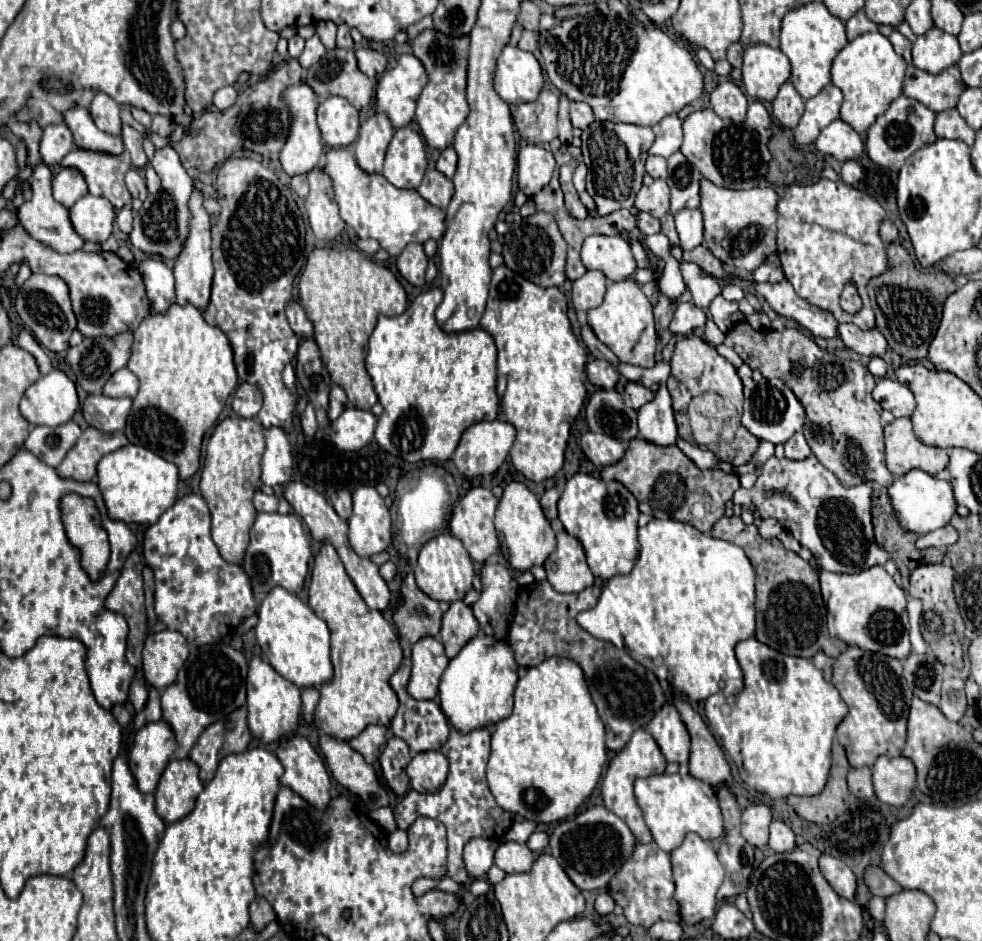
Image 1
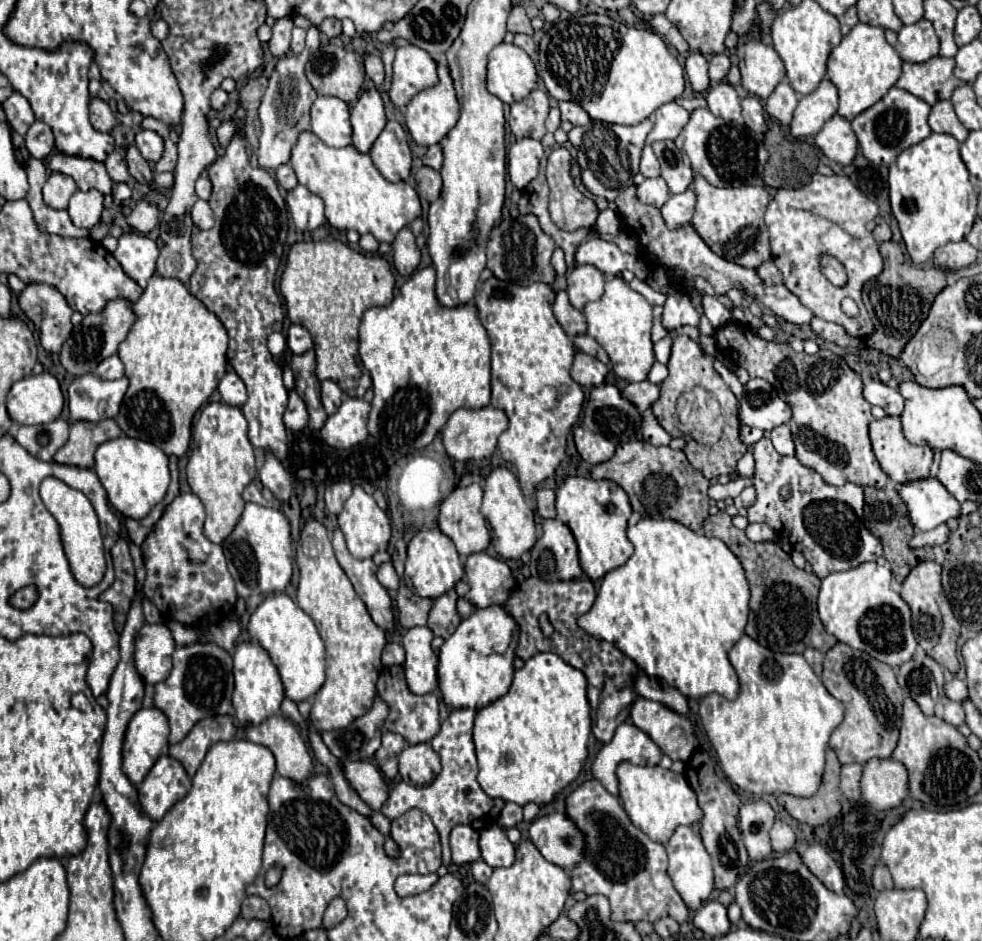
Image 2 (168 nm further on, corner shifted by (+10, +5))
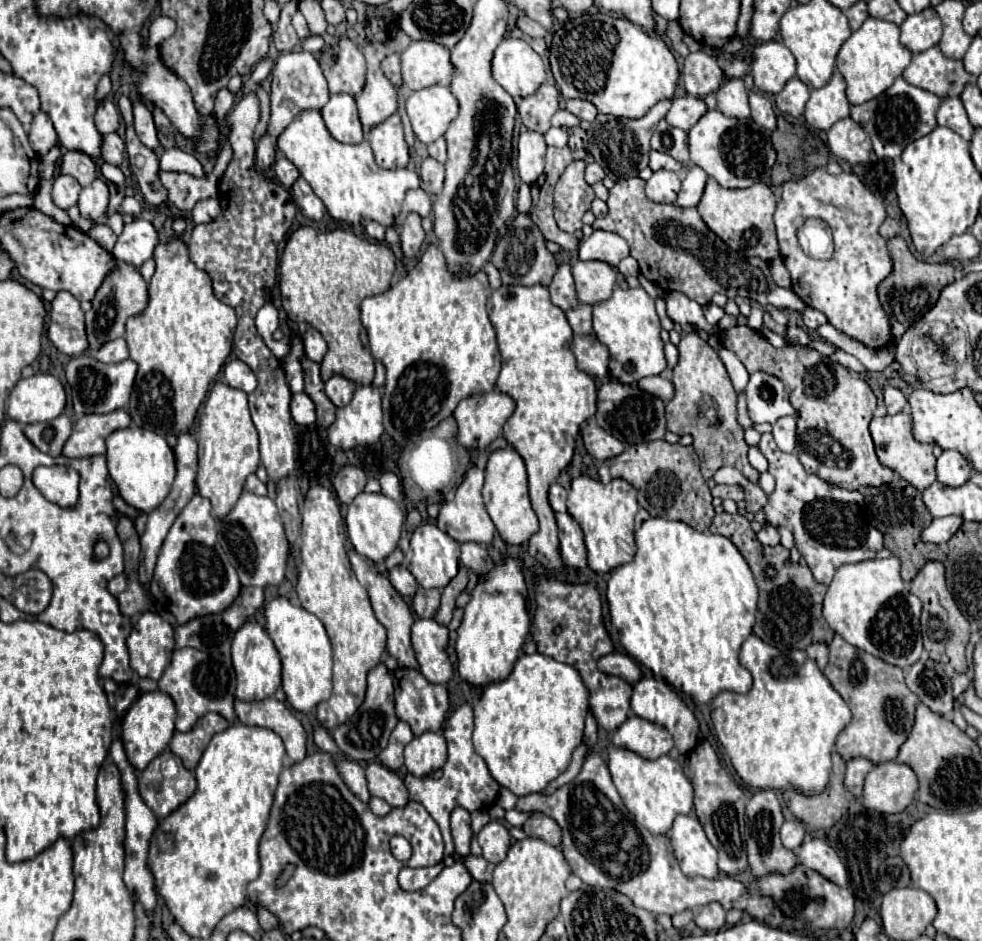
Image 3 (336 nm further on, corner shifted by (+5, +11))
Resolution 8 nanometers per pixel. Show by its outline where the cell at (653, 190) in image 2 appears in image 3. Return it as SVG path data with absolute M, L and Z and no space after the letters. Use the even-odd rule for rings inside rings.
M656 171L646 181L646 195L656 203L676 203L676 195L680 191L680 177L674 171Z

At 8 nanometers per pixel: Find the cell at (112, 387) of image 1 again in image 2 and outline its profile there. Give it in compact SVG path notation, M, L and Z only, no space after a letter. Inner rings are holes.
M111 355L111 357L103 359L103 361L97 365L95 373L97 373L101 379L109 379L109 381L111 381L111 379L121 379L121 375L123 375L123 363L121 363L119 355Z

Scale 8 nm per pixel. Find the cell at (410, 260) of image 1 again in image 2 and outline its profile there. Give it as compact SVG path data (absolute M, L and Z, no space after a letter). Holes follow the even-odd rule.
M403 227L393 241L393 263L399 275L409 277L421 261L421 251L415 245L415 235L409 227Z

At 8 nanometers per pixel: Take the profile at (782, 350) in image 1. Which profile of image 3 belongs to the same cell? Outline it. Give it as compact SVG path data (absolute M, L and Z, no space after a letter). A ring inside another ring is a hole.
M736 325L722 331L720 341L724 347L736 353L748 373L764 371L784 383L798 419L796 453L808 473L814 473L830 485L844 489L858 489L864 485L878 487L894 479L894 471L884 467L874 451L868 425L876 409L876 395L862 377L850 373L840 363L810 347L784 345L776 349L760 331L746 325Z

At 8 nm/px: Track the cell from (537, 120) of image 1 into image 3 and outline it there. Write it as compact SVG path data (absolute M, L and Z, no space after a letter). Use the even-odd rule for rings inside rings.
M544 83L534 95L528 95L518 105L518 115L522 123L538 133L546 133L550 129L550 119L558 111L558 89L554 85Z

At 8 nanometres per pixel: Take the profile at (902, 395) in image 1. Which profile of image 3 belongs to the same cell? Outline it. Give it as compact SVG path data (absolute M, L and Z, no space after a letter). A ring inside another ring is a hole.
M886 385L884 387L884 403L888 407L888 413L896 415L906 407L906 397L904 397L904 393L900 389Z

